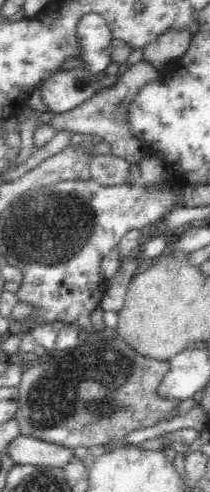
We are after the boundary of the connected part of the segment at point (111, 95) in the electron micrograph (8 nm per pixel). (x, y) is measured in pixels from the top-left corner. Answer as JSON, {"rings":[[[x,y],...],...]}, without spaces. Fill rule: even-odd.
{"rings":[[[142,61],[136,63],[128,68],[114,85],[102,88],[78,107],[54,117],[51,121],[52,127],[56,127],[58,132],[65,129],[66,131],[72,131],[72,133],[100,136],[103,141],[110,143],[112,155],[122,157],[130,163],[138,165],[144,157],[145,151],[141,141],[135,136],[128,123],[127,107],[140,91],[140,88],[156,81],[158,75],[159,70],[152,67],[152,64]]]}

